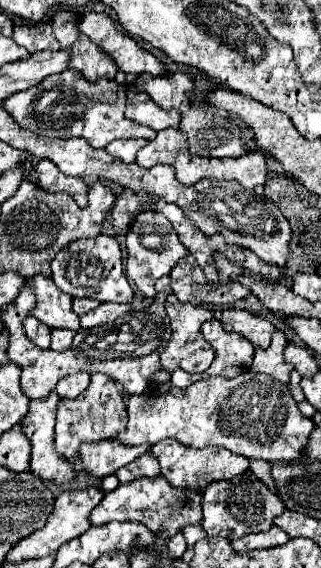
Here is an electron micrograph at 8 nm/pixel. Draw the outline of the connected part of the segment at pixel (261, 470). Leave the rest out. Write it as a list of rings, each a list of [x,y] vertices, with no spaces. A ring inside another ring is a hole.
[[[249,460],[251,462],[251,472],[257,474],[257,478],[261,478],[261,482],[265,482],[267,486],[273,484],[273,478],[271,478],[271,462],[257,462],[257,460]]]

